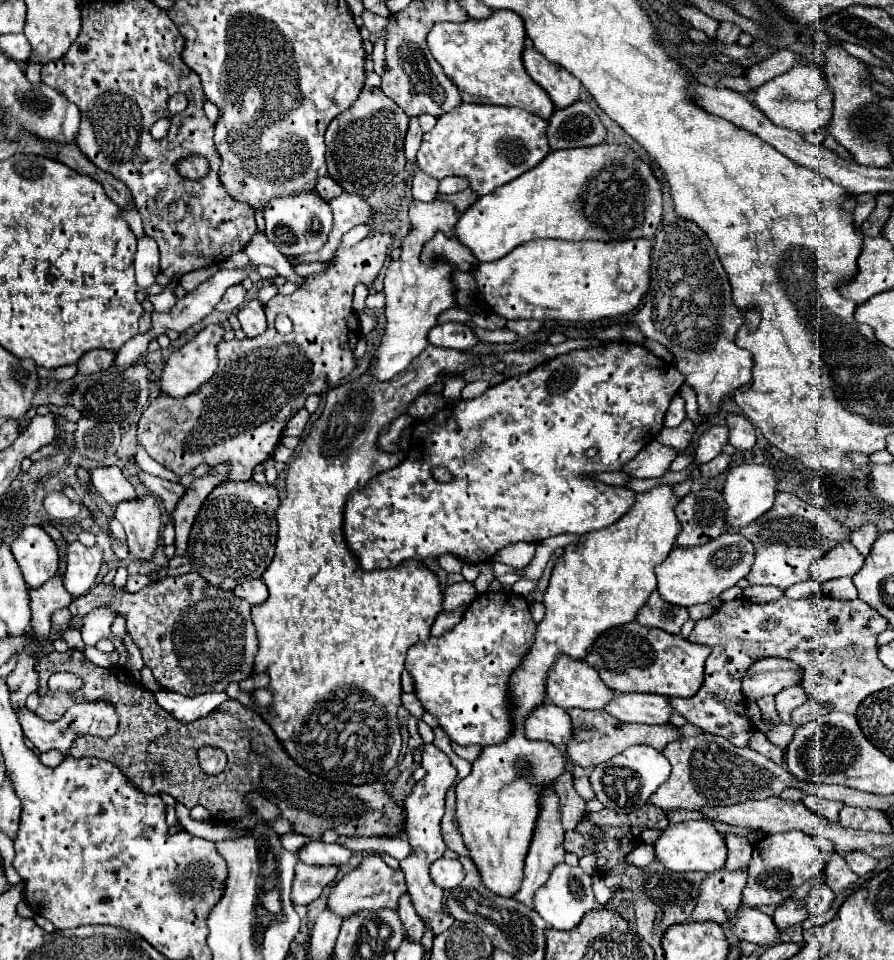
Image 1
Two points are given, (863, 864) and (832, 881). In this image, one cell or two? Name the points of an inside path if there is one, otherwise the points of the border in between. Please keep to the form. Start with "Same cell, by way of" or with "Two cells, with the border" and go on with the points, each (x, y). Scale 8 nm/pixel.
Two cells, with the border (844, 856), (847, 865), (849, 865), (849, 867), (862, 880)

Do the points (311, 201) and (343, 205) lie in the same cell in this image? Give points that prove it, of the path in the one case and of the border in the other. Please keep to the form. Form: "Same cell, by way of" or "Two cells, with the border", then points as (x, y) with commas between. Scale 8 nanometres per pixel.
Two cells, with the border (287, 255), (302, 256), (305, 253), (314, 253), (321, 250), (321, 247), (327, 242), (333, 226), (330, 202)

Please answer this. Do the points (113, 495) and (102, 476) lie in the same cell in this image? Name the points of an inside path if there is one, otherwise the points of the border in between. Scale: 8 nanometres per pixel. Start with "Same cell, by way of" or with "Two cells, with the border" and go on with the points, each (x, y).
Same cell, by way of (110, 495)

